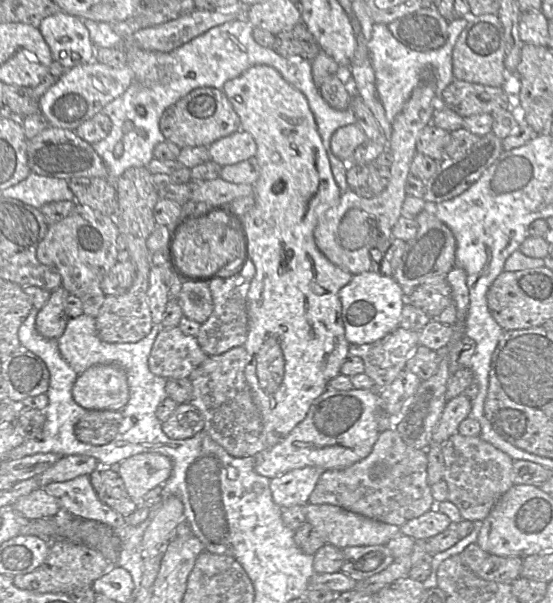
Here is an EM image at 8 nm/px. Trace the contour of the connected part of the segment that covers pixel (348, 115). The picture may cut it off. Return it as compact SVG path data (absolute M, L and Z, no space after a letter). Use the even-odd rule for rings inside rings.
M246 19L229 21L210 29L170 52L172 64L167 65L163 80L152 86L144 86L133 81L122 95L108 103L100 111L110 118L112 127L105 139L92 144L92 146L106 164L109 173L108 179L113 184L128 168L147 166L153 159L154 147L158 143L166 141L160 131L159 121L168 107L192 90L206 87L222 89L225 82L240 76L250 67L266 65L277 70L284 80L306 97L326 150L333 178L341 192L350 190L346 181L347 163L333 155L330 149L330 139L337 129L357 122L353 111L349 108L341 111L335 110L323 100L319 88L312 79L311 61L289 60L278 55L271 48L258 45L252 37L253 29ZM118 142L123 145L123 153L116 157L113 150Z

